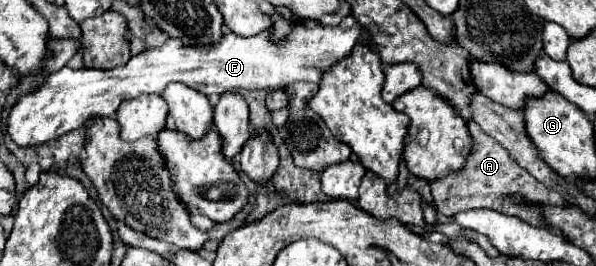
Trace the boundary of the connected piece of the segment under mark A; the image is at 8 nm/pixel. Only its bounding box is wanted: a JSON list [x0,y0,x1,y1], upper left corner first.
[430,121,566,227]

